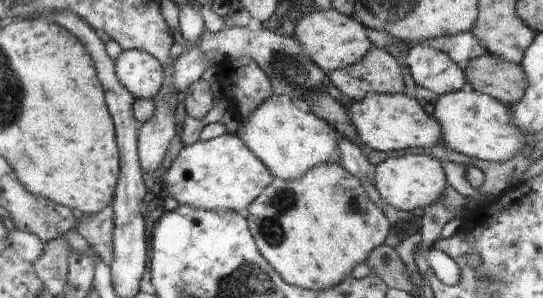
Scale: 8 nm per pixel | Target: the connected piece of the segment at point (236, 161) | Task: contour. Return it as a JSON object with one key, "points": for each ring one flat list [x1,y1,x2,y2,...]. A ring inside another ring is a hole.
{"points":[[225,133,213,140,197,141,192,146,183,146,159,184,179,205,189,205,206,211,223,209,245,213,246,208,272,180,268,168,242,143,238,134]]}

